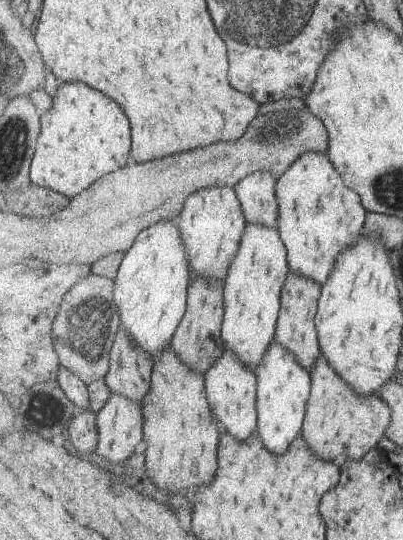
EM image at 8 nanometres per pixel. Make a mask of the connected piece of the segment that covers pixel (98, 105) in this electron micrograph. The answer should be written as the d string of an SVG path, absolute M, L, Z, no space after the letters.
M60 82L54 105L42 117L42 133L32 163L32 184L60 191L73 200L96 180L126 167L132 149L132 127L124 109L84 82Z

